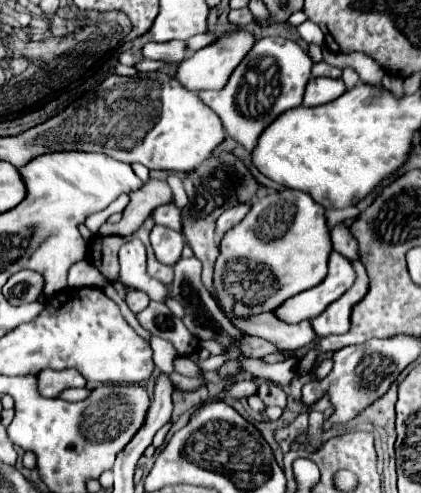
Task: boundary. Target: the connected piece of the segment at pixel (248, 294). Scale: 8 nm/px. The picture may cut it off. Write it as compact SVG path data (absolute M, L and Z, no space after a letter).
M283 190L257 200L243 222L225 232L219 250L213 274L215 298L233 318L247 318L273 312L285 300L319 286L327 276L333 242L325 208L301 190Z

